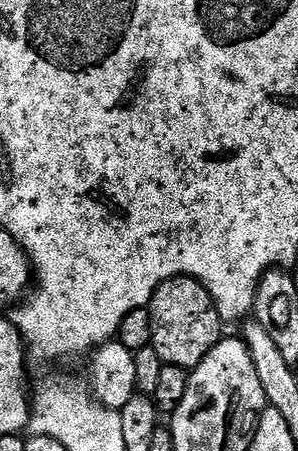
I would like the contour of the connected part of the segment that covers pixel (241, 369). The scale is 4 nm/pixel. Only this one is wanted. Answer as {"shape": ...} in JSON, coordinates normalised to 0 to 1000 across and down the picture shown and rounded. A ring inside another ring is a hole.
{"shape":[[[745,745],[708,778],[644,820],[628,849],[628,876],[614,876],[614,894],[594,905],[604,916],[701,916],[701,929],[748,947],[755,933],[768,933],[775,916],[775,947],[782,956],[815,947],[822,956],[859,942],[849,933],[876,927],[876,916],[896,902],[883,876],[883,849],[869,849],[869,831],[856,831],[856,805],[842,805],[842,778],[829,778],[819,754],[805,745]],[[822,929],[822,938],[815,938]]]}

